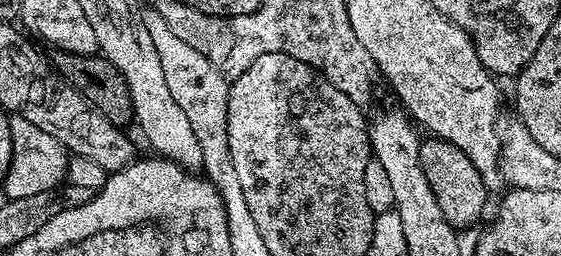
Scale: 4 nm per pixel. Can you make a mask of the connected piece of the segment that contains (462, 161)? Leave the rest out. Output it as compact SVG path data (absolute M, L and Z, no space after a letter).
M428 138L420 145L420 168L442 209L442 215L455 231L473 228L486 205L488 188L484 179L474 167L474 161L470 161L470 157L466 157L466 153L458 149L458 145L445 139Z

